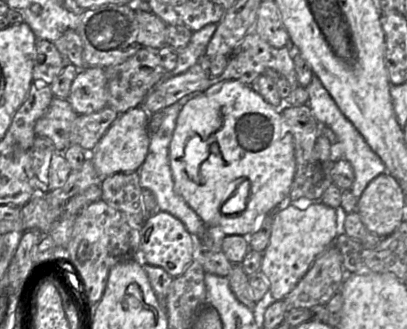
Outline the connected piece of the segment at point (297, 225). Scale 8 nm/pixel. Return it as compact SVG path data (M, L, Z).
M314 202L303 210L291 204L274 214L269 243L262 253L260 267L260 271L264 274L269 284L271 298L276 301L283 300L308 272L314 260L333 245L338 236L336 216L335 209L324 205L322 202Z

